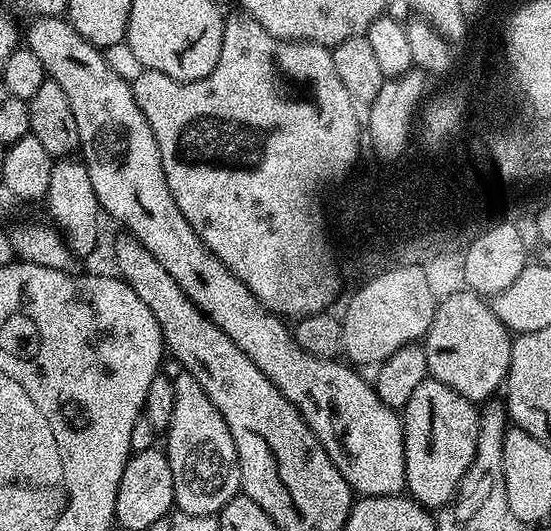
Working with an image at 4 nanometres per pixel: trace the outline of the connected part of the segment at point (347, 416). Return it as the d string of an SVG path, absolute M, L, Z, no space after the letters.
M35 16L31 21L34 22L24 29L25 48L31 49L39 57L40 63L44 63L47 78L60 83L64 95L68 95L72 115L76 115L76 131L80 131L80 160L86 166L101 212L106 217L115 217L126 228L123 230L129 236L148 247L156 263L160 263L160 267L164 267L164 271L168 271L168 275L176 279L186 298L197 305L209 321L216 323L216 327L223 329L228 339L232 339L232 343L236 343L236 347L240 347L240 351L244 351L248 359L256 363L258 370L284 395L284 399L288 399L288 403L298 408L298 414L318 436L332 463L336 463L340 475L355 494L364 497L399 496L406 489L401 416L385 405L373 384L367 378L365 381L358 374L361 372L357 368L341 360L338 362L338 359L306 353L304 347L296 343L287 322L265 309L252 295L252 291L248 291L248 287L244 287L244 283L240 283L240 279L236 279L229 267L196 235L188 219L184 219L180 207L176 207L172 191L168 191L168 179L164 179L164 163L160 163L160 147L156 147L156 135L152 135L148 119L136 103L134 86L131 82L120 79L120 75L116 75L116 71L108 67L105 52L88 43L88 39L84 39L84 35L80 35L80 31L76 31L76 27L65 16Z

